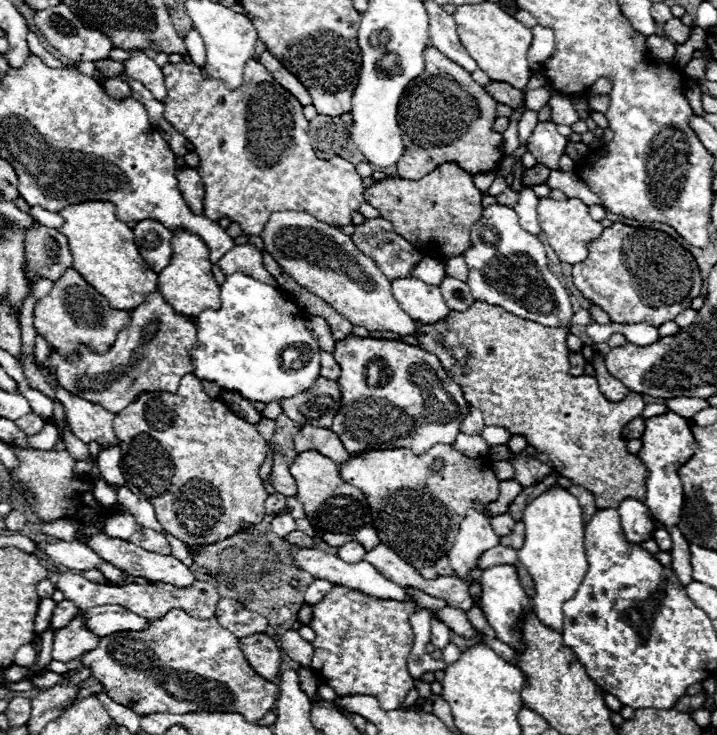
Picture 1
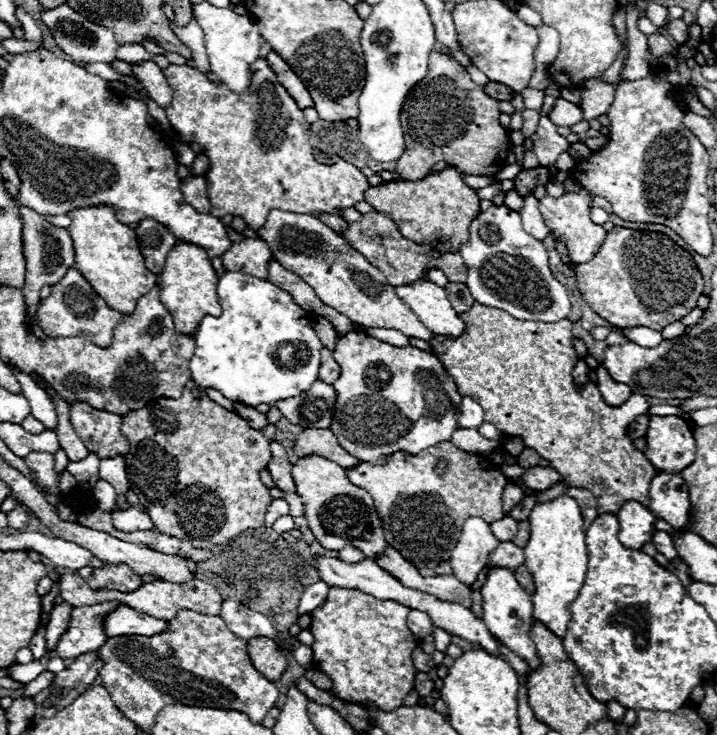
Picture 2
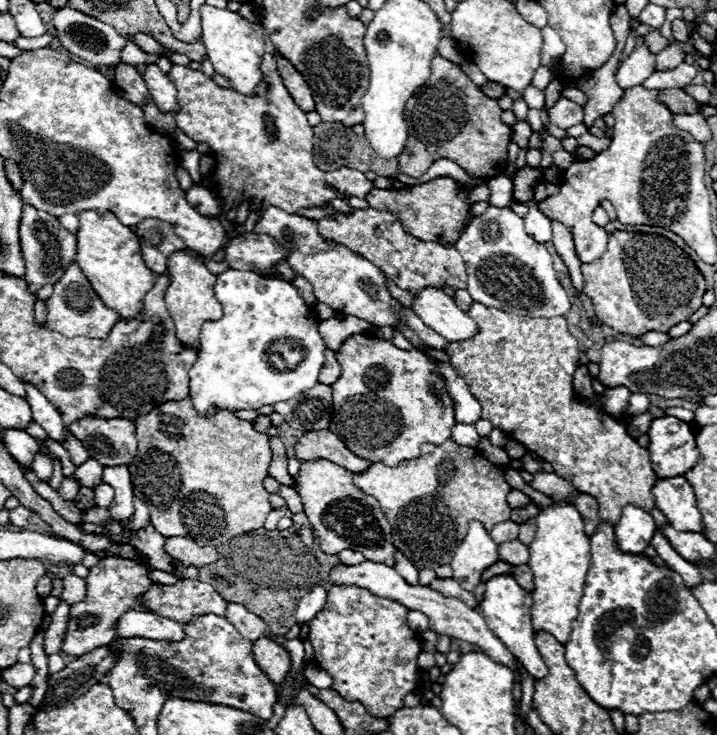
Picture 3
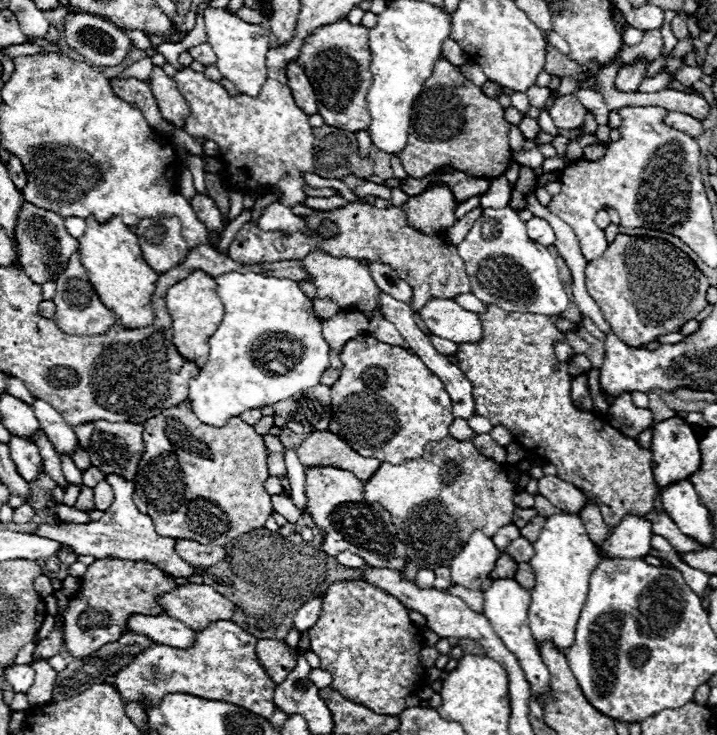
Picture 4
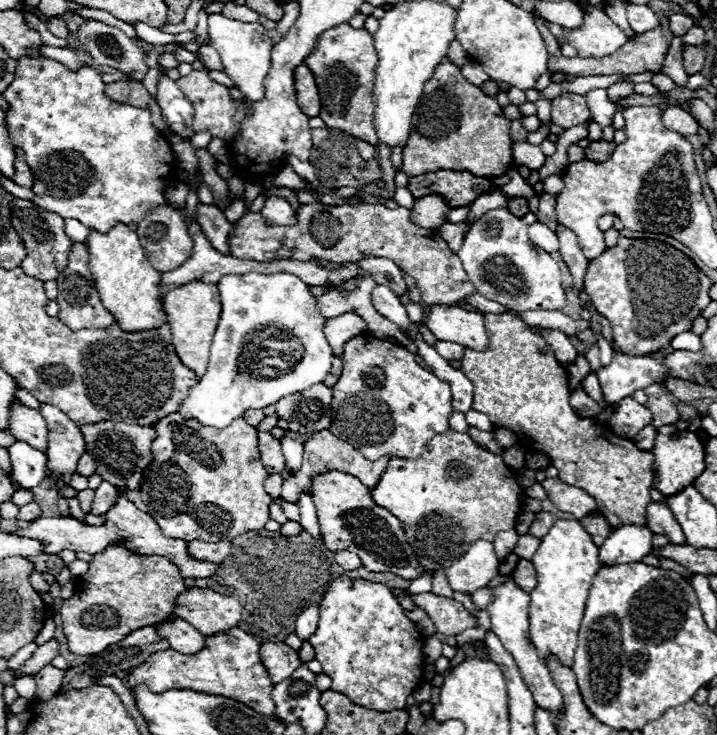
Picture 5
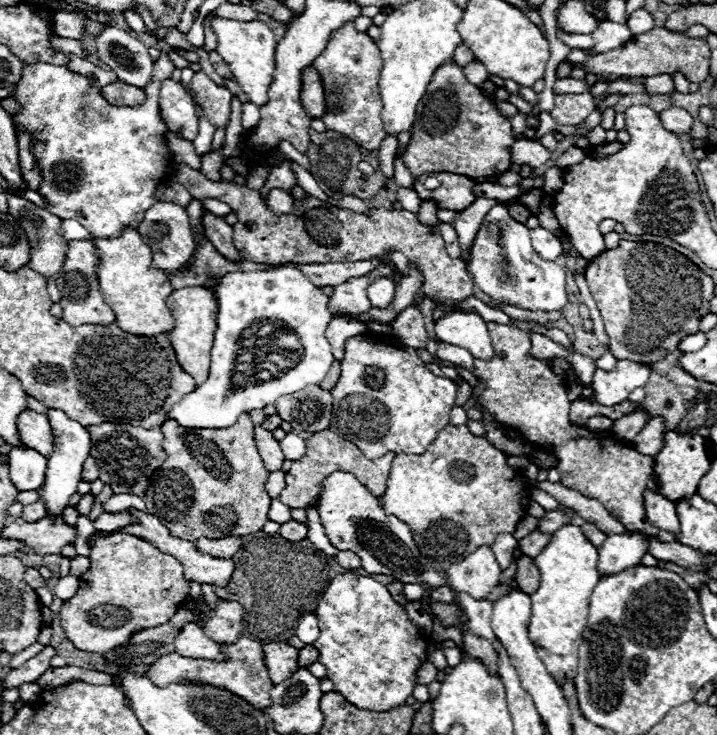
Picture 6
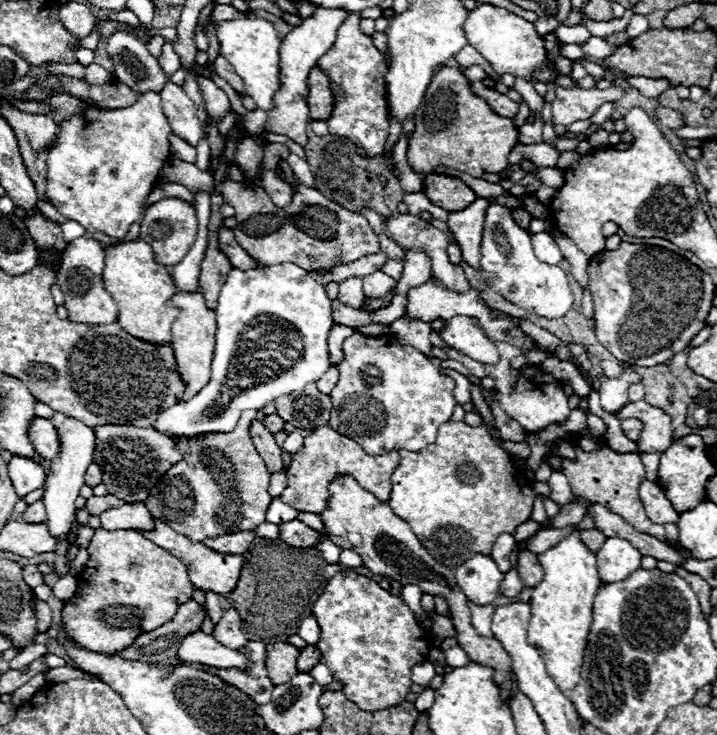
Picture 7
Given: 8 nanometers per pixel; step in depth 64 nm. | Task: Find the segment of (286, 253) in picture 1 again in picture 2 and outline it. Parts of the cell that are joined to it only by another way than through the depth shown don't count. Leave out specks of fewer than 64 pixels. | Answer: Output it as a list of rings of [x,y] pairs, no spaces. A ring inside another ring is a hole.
[[[272,210],[266,224],[258,230],[258,236],[266,240],[274,258],[286,270],[300,276],[324,304],[342,312],[352,322],[366,328],[394,328],[406,336],[430,340],[432,332],[402,304],[386,276],[322,220],[310,214]]]

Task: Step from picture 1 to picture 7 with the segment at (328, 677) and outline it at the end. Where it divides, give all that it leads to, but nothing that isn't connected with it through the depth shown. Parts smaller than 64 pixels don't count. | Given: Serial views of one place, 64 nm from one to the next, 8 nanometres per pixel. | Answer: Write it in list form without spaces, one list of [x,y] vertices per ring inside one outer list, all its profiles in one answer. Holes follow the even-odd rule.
[[[346,570],[328,580],[324,592],[314,604],[314,616],[322,630],[322,636],[316,642],[316,648],[322,652],[320,662],[326,664],[334,680],[342,684],[342,692],[348,696],[348,700],[364,710],[380,710],[400,704],[406,698],[412,686],[412,668],[426,660],[430,646],[424,638],[424,628],[414,620],[412,610],[402,598],[392,596],[378,582]]]

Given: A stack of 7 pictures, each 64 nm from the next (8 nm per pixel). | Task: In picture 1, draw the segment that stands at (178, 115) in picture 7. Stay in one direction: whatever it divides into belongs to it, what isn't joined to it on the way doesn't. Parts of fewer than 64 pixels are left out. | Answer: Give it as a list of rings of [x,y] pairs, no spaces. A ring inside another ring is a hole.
[[[136,50],[126,62],[124,62],[124,74],[130,76],[132,80],[142,82],[156,100],[166,98],[166,86],[164,86],[164,76],[160,66],[142,50]]]

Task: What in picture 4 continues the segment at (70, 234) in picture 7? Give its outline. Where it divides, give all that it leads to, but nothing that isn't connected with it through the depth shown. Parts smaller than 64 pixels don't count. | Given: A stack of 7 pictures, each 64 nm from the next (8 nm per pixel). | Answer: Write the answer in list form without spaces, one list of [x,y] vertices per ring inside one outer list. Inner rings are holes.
[[[68,216],[68,218],[64,218],[64,224],[66,224],[66,230],[68,230],[74,238],[80,238],[80,236],[84,234],[84,230],[86,230],[86,224],[84,224],[82,218],[72,218],[72,216]]]

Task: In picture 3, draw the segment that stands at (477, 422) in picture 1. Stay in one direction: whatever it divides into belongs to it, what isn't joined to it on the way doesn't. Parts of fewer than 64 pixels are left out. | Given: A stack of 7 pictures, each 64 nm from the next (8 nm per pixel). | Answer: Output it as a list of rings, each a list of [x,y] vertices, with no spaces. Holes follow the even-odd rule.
[[[438,362],[440,364],[440,372],[446,380],[446,386],[448,386],[448,392],[454,400],[454,414],[456,414],[456,422],[462,422],[462,424],[474,424],[476,420],[480,420],[480,414],[482,414],[482,408],[478,404],[478,400],[470,394],[468,386],[464,384],[462,378],[456,376],[456,372],[450,368],[450,364],[446,362]]]

